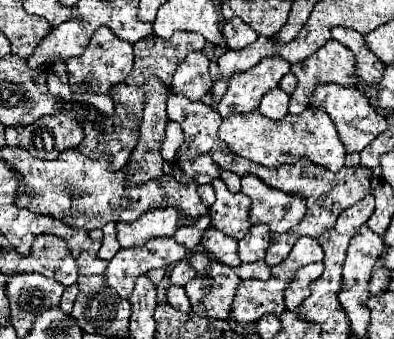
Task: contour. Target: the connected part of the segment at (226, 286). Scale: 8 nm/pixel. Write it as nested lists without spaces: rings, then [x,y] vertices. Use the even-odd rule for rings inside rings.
[[[192,252],[188,256],[188,264],[196,272],[196,276],[190,280],[190,284],[184,286],[186,296],[190,298],[190,304],[192,304],[192,312],[196,316],[206,316],[206,318],[216,318],[216,320],[228,320],[232,298],[234,298],[236,288],[242,280],[246,280],[246,278],[258,278],[258,280],[270,278],[270,266],[266,266],[264,260],[240,264],[238,268],[230,268],[230,266],[210,258],[206,252]]]

